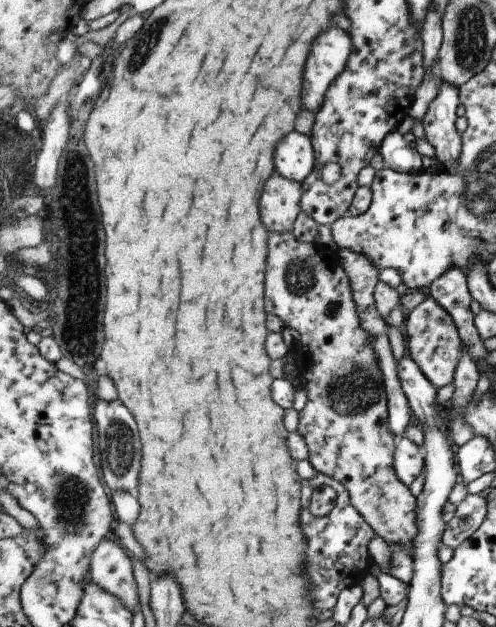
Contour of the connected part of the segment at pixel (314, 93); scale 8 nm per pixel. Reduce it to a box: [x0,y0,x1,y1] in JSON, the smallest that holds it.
[305,26,355,113]

